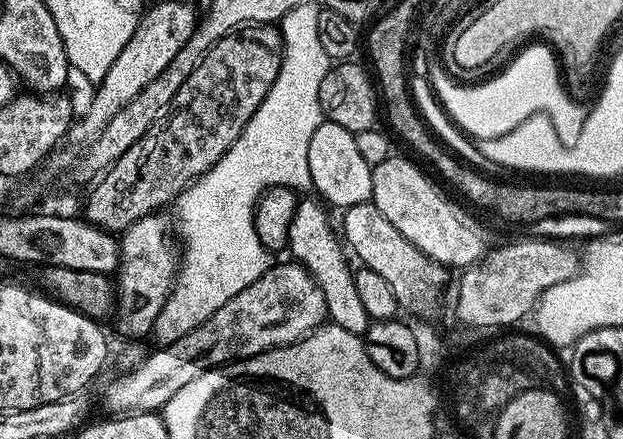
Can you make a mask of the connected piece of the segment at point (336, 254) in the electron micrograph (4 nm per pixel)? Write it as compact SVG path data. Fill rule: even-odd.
M297 201L294 220L290 224L288 250L291 257L301 266L305 266L313 280L322 288L331 325L340 326L346 332L357 336L367 335L370 319L366 307L358 296L353 267L348 267L348 262L344 259L345 247L337 231L336 234L332 231L327 212L319 206L319 201L316 202Z

